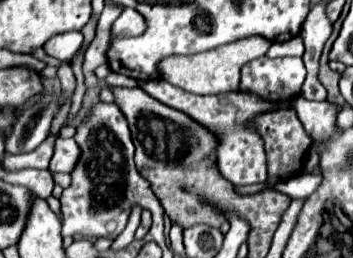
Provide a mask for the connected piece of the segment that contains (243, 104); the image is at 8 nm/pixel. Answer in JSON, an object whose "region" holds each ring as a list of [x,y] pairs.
{"region":[[[140,81],[140,89],[144,89],[150,97],[158,99],[160,103],[186,113],[190,119],[206,127],[210,133],[216,135],[216,163],[218,171],[224,179],[232,185],[250,185],[250,183],[264,183],[268,177],[266,155],[264,155],[264,141],[256,129],[252,129],[252,119],[260,113],[270,112],[276,108],[276,103],[256,97],[254,93],[236,91],[226,93],[222,97],[196,97],[192,93],[184,93],[184,89],[176,89],[168,81]]]}

